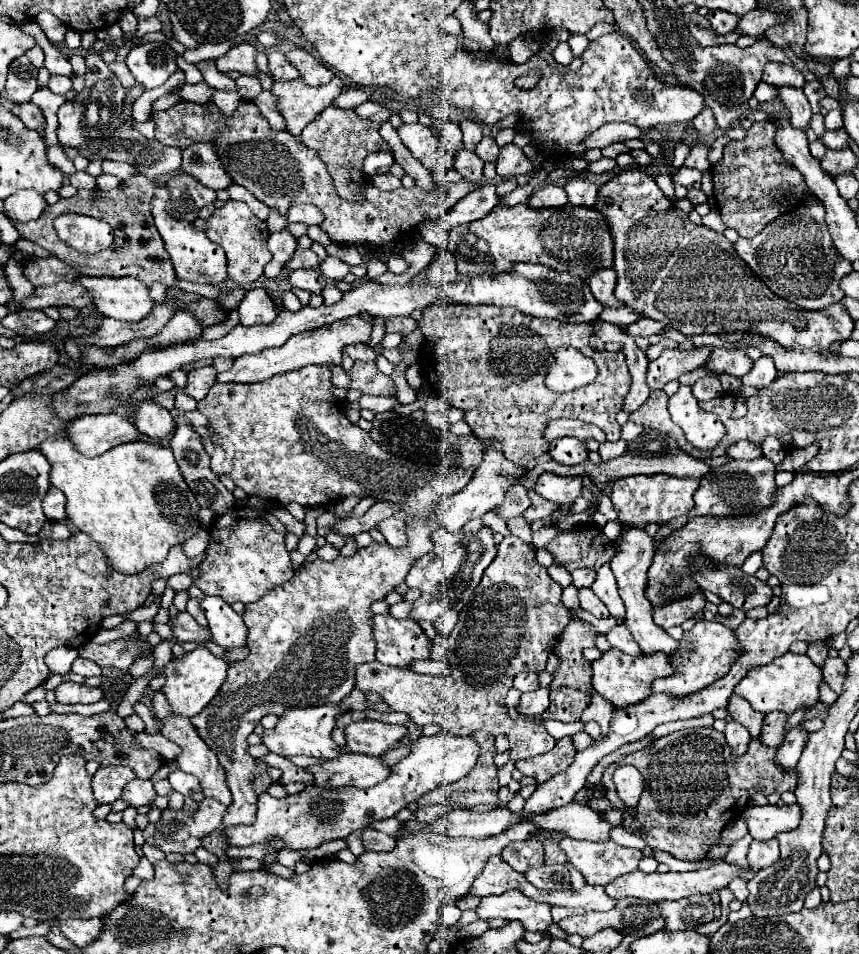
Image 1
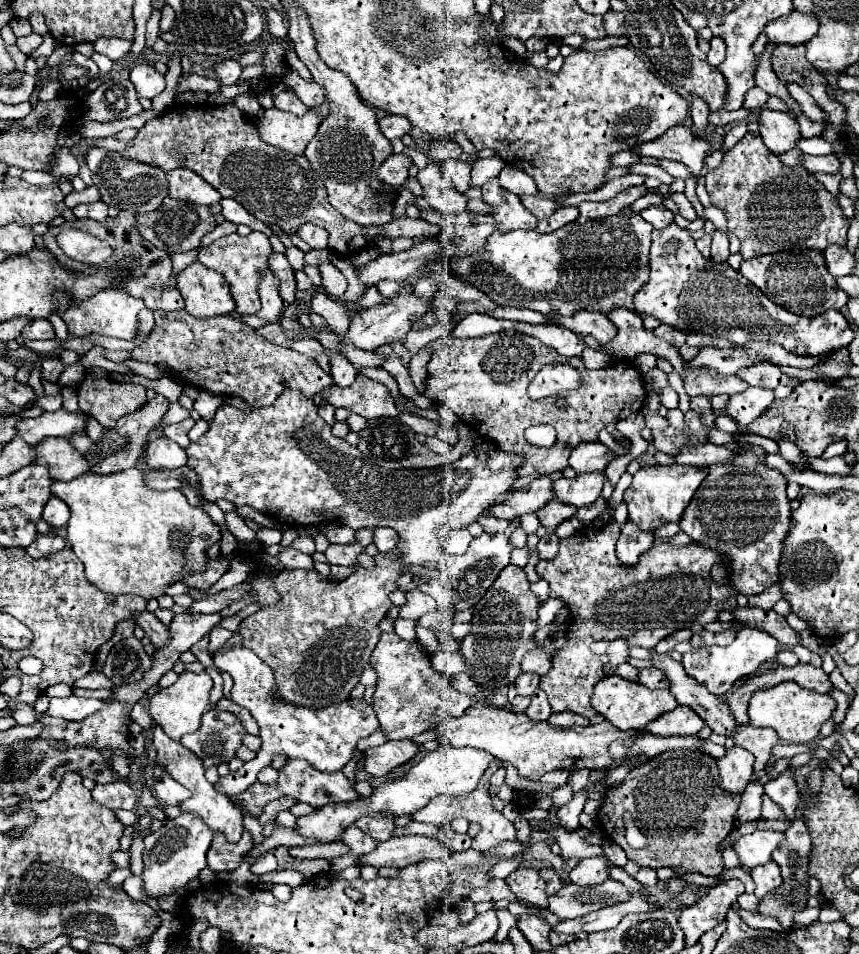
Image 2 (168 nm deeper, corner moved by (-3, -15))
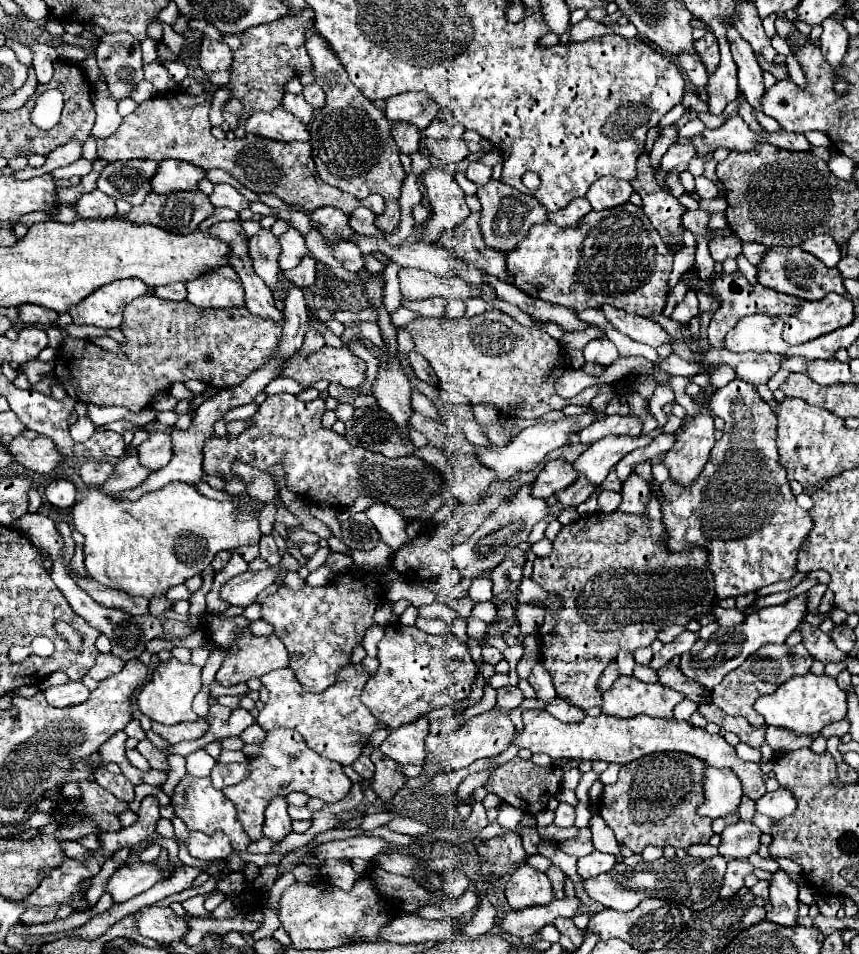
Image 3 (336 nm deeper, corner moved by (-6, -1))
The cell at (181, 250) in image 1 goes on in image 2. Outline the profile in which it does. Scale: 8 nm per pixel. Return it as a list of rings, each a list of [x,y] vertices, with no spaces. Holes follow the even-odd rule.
[[[194,261],[176,277],[176,287],[184,297],[186,311],[194,317],[228,315],[234,309],[230,285],[218,271]]]

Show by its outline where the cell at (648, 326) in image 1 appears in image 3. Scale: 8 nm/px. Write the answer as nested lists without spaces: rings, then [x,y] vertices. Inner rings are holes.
[[[687,291],[685,299],[675,307],[675,311],[671,313],[671,319],[673,321],[679,321],[679,323],[689,323],[689,319],[693,315],[699,313],[699,301],[697,301],[697,295],[693,291]]]

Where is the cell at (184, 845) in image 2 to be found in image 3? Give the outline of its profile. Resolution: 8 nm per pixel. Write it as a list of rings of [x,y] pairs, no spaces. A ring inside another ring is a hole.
[[[127,863],[111,875],[105,885],[105,893],[113,897],[113,903],[125,903],[159,881],[163,881],[163,873],[151,863]]]

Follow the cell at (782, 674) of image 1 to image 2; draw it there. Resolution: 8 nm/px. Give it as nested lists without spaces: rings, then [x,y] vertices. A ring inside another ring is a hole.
[[[784,681],[776,687],[754,691],[748,705],[748,717],[752,727],[772,727],[784,741],[810,743],[820,733],[822,723],[832,717],[834,709],[836,709],[836,701],[830,695],[808,691],[798,683]]]

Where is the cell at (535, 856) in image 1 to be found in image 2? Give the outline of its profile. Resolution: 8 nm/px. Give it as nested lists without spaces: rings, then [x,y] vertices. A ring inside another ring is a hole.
[[[520,867],[514,873],[508,875],[508,885],[510,889],[522,899],[528,901],[530,905],[536,907],[546,907],[548,905],[548,895],[546,895],[546,883],[540,877],[538,869],[532,867]]]

